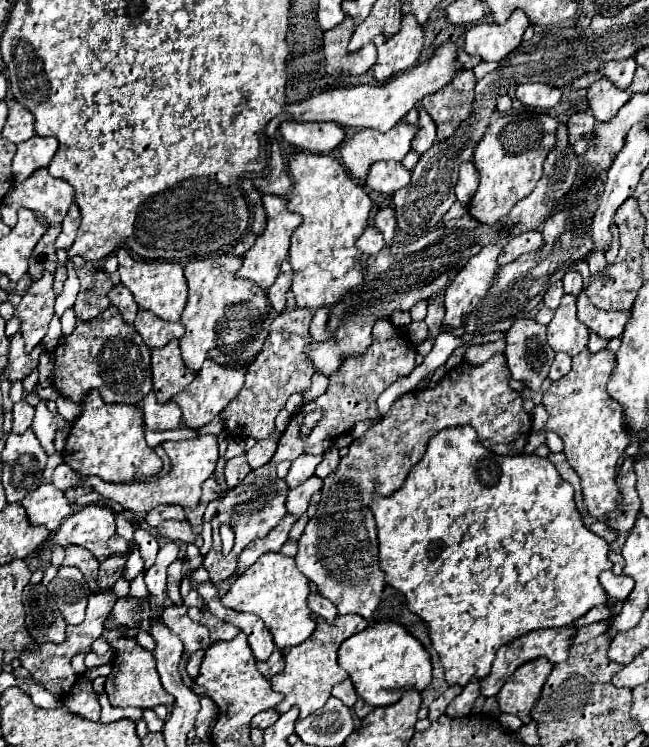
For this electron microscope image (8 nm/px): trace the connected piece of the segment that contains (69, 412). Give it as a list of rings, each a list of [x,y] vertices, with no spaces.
[[[57,397],[57,413],[67,421],[67,423],[71,423],[71,421],[75,421],[75,417],[79,417],[79,403],[73,403],[73,401],[67,401],[65,397]]]

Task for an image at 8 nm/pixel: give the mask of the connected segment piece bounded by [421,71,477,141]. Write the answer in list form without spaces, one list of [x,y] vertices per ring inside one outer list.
[[[459,71],[451,85],[445,85],[439,93],[433,93],[421,101],[437,125],[439,141],[447,139],[459,127],[459,123],[471,115],[475,83],[473,71]]]

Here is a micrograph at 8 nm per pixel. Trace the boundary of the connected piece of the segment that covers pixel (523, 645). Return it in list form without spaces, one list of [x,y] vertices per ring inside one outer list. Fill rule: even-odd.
[[[557,627],[557,629],[539,629],[539,631],[531,631],[523,637],[519,637],[517,641],[513,641],[511,645],[507,647],[501,647],[495,655],[495,661],[493,661],[493,669],[489,673],[489,677],[481,679],[481,695],[485,697],[491,697],[491,695],[497,695],[499,689],[505,685],[505,681],[515,673],[517,667],[521,667],[523,663],[527,661],[533,661],[537,657],[547,657],[551,663],[559,663],[559,661],[567,661],[569,657],[569,647],[571,647],[571,639],[575,635],[575,627]]]

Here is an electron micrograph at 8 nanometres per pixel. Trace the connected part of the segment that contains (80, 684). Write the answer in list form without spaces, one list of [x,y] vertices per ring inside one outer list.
[[[77,681],[75,687],[73,687],[71,697],[65,697],[63,705],[75,715],[81,715],[89,721],[99,721],[101,705],[99,705],[99,697],[93,691],[89,681]]]

